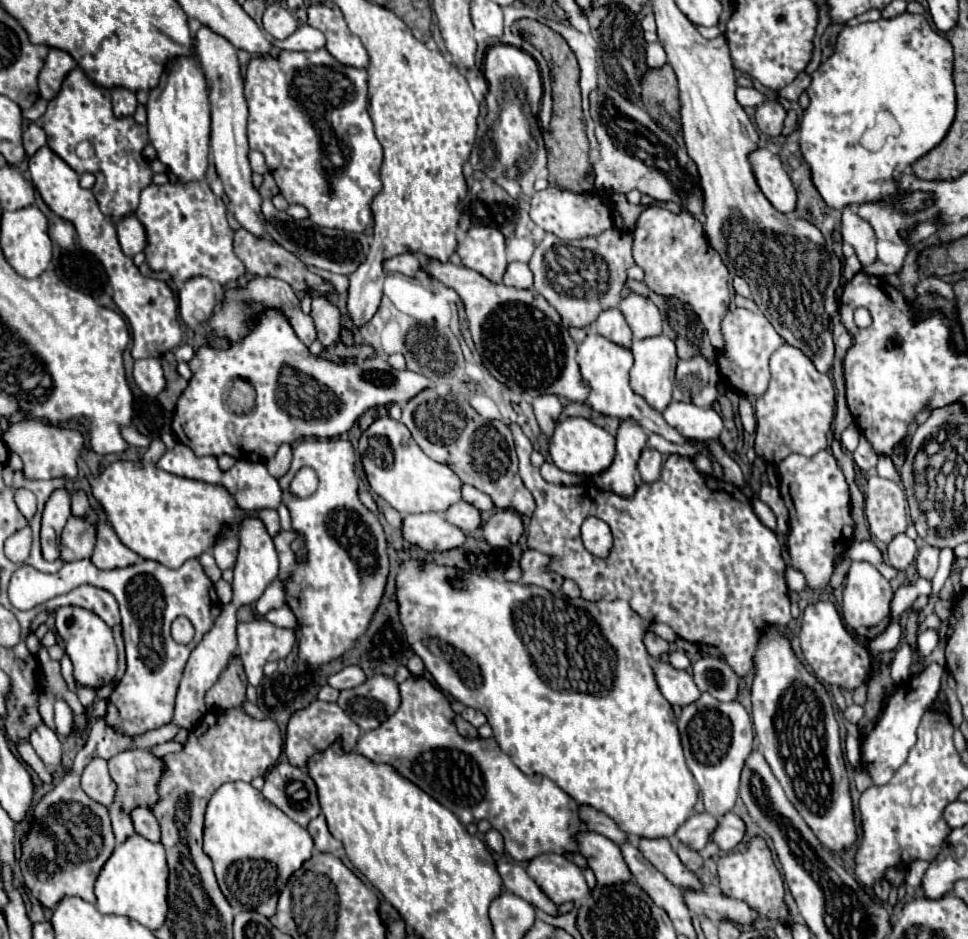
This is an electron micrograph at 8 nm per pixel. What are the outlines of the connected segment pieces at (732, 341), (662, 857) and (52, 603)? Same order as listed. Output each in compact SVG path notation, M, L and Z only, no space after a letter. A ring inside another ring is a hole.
M734 308L728 310L724 322L722 322L722 334L726 340L726 348L718 354L718 366L722 378L740 394L748 398L760 398L766 392L766 386L770 382L770 370L768 360L772 352L782 346L782 338L772 328L772 324L766 320L762 312L750 312L746 308Z
M642 838L638 842L640 852L644 854L646 860L650 860L672 884L676 884L682 890L704 890L704 884L696 878L694 872L690 872L670 846L668 838L656 838L648 840Z
M84 584L82 588L74 588L68 594L62 594L62 596L56 596L56 598L48 600L46 604L42 604L42 610L54 612L56 608L60 608L64 604L72 604L72 606L80 606L80 608L92 610L108 626L114 626L114 624L120 622L116 598L108 590L96 588L96 586L90 586L90 584Z

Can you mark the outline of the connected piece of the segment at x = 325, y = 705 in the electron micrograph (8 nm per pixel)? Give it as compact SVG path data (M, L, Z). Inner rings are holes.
M314 700L308 708L298 710L286 728L286 754L288 754L288 762L298 766L298 768L306 768L306 762L312 754L326 750L332 742L336 742L336 738L342 738L342 746L346 750L352 750L358 742L360 736L360 728L344 714L344 710L338 704L330 704L330 702L320 702Z

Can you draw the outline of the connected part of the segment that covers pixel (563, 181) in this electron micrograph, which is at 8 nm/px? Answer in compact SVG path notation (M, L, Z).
M518 20L514 24L514 30L520 32L524 38L532 42L536 50L542 52L546 58L550 70L552 70L552 96L554 96L554 112L548 136L544 138L548 148L548 170L556 186L570 190L570 192L592 192L594 190L594 170L590 164L590 142L586 136L586 124L580 104L580 90L578 90L578 62L574 58L574 52L566 42L562 42L562 36L554 30L550 30L546 24L540 24L536 20Z

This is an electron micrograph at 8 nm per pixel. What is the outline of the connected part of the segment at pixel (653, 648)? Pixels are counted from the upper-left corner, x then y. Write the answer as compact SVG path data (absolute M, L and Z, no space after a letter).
M648 632L648 634L646 634L644 644L646 644L646 648L648 648L648 652L650 652L650 656L652 656L652 658L662 658L664 654L668 654L668 648L670 648L670 644L668 644L666 640L662 640L662 638L654 636L652 632Z

